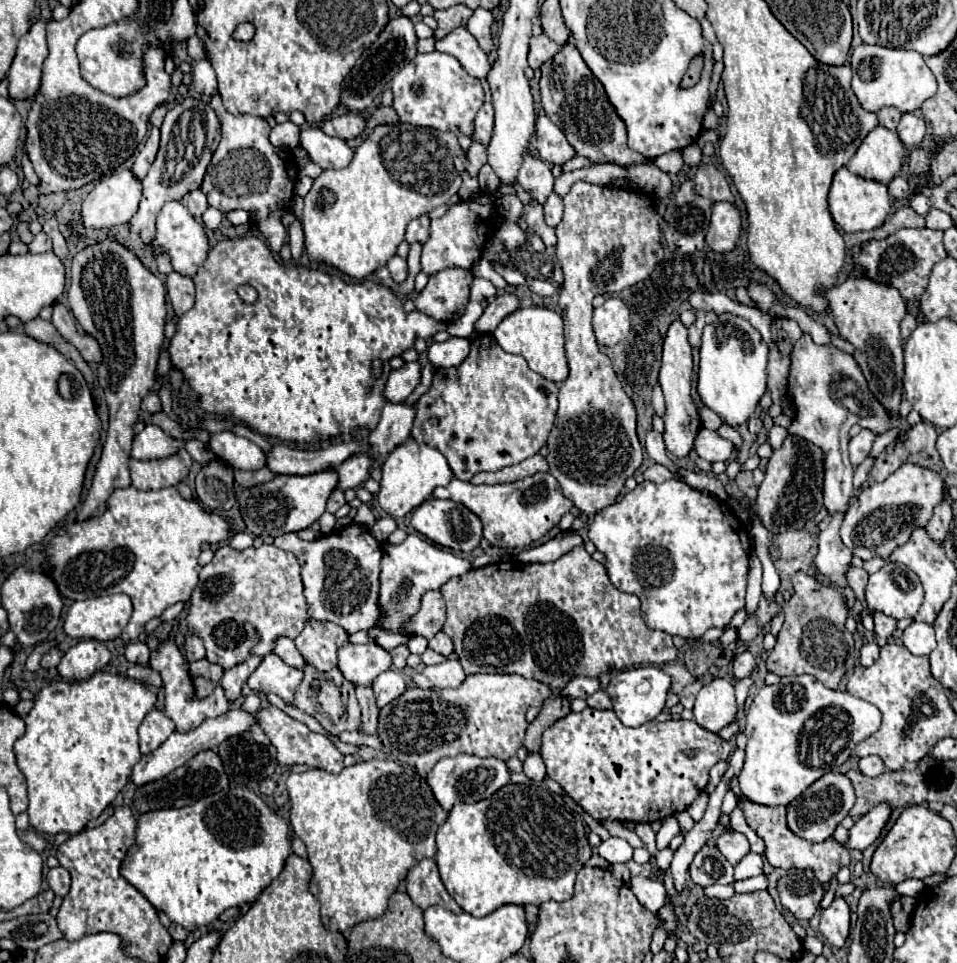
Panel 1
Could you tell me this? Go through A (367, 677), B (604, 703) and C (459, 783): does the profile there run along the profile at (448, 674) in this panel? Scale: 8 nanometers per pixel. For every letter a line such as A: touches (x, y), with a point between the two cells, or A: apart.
A: apart
B: apart
C: apart

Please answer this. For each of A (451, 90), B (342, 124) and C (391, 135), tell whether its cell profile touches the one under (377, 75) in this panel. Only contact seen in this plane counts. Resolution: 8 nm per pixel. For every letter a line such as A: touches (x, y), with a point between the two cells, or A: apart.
A: touches (400, 69)
B: touches (356, 112)
C: apart

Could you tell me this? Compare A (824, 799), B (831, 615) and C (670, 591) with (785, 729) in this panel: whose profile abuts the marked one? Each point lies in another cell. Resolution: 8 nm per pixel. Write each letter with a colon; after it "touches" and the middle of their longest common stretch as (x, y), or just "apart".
A: touches (810, 785)
B: touches (814, 677)
C: apart

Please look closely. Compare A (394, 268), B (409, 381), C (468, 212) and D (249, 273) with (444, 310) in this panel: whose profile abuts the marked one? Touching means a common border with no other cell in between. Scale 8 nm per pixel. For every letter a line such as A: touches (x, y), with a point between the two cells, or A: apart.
A: apart
B: apart
C: touches (450, 267)
D: touches (431, 317)

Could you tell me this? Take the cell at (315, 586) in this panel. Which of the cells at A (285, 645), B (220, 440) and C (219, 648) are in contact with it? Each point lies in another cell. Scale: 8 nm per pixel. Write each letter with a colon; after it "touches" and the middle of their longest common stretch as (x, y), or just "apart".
A: apart
B: apart
C: touches (299, 574)

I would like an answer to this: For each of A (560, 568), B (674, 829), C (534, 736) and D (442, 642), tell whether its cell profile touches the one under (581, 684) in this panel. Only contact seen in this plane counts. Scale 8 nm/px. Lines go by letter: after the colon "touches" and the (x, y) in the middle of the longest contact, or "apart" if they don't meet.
A: touches (575, 677)
B: apart
C: touches (565, 697)
D: apart

